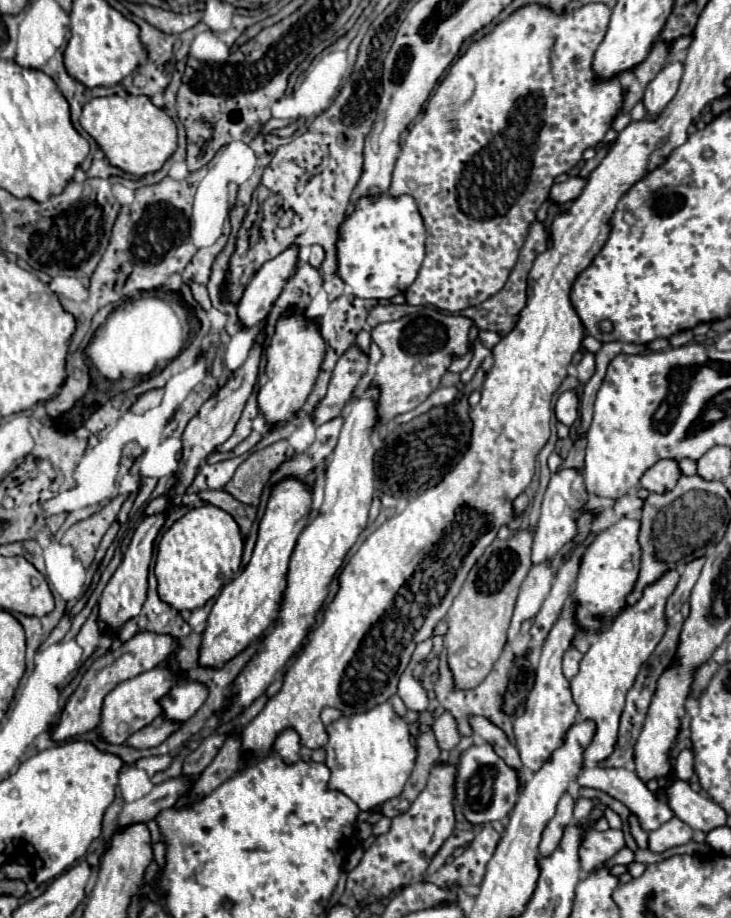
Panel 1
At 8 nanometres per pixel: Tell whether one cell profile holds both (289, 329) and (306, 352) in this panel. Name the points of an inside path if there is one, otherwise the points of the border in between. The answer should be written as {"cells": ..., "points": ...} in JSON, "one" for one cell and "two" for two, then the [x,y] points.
{"cells":"one","points":[[297,343]]}

